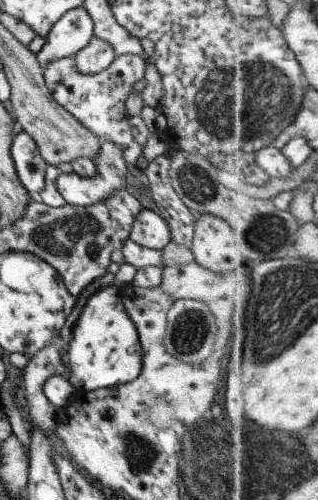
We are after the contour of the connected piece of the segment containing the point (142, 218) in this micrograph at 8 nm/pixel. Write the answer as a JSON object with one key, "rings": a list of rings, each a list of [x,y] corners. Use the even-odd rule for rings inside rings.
{"rings":[[[144,206],[135,216],[130,227],[129,237],[139,246],[161,250],[170,242],[167,224],[149,206]]]}

